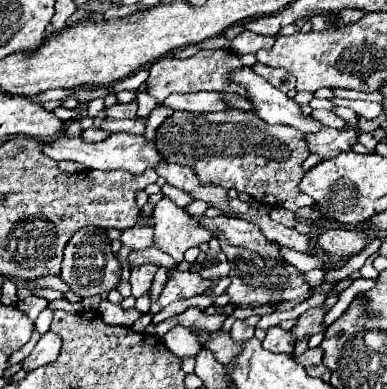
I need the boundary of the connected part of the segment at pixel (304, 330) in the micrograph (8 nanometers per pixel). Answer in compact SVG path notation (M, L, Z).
M314 307L314 309L308 309L300 319L298 319L298 325L292 329L294 337L296 339L302 339L304 335L314 335L314 333L320 333L324 331L322 329L322 319L324 319L324 309L322 307Z

